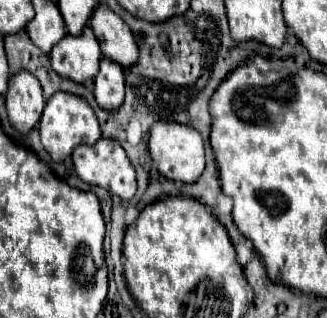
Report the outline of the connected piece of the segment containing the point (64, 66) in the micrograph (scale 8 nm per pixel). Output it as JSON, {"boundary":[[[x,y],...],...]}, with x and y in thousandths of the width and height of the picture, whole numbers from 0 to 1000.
{"boundary":[[[266,82],[248,113],[205,107],[205,119],[193,119],[193,132],[156,157],[150,182],[180,239],[260,264],[297,239],[315,176],[284,94]]]}

